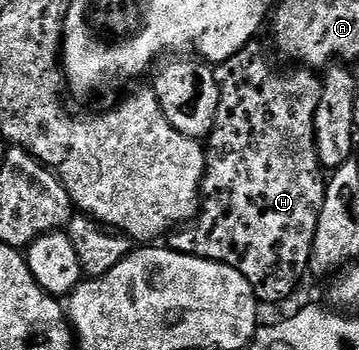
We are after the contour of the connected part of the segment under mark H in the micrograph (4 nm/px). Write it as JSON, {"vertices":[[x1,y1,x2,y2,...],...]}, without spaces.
{"vertices":[[254,41,245,46,239,53,235,53,227,61,223,61,216,68,215,74,217,84,221,86,219,97,219,109,217,110,217,121,213,126,205,148,205,176,201,182,201,210,197,212,196,219,191,225,182,226,174,230,168,236,167,245,173,251,184,255,197,255,201,259,213,259,223,265,231,265,243,277,247,277,247,285,255,293,258,304,281,303,289,299,297,291,301,278,309,271,309,258,313,252,315,241,315,229,319,225,319,213,323,209,323,197,325,196,325,184,327,182,326,172,321,166,317,150,315,149,315,109,319,109,319,97,321,96,322,80,317,79,312,70,289,69,293,71,276,71,267,60,261,56,260,42]]}

